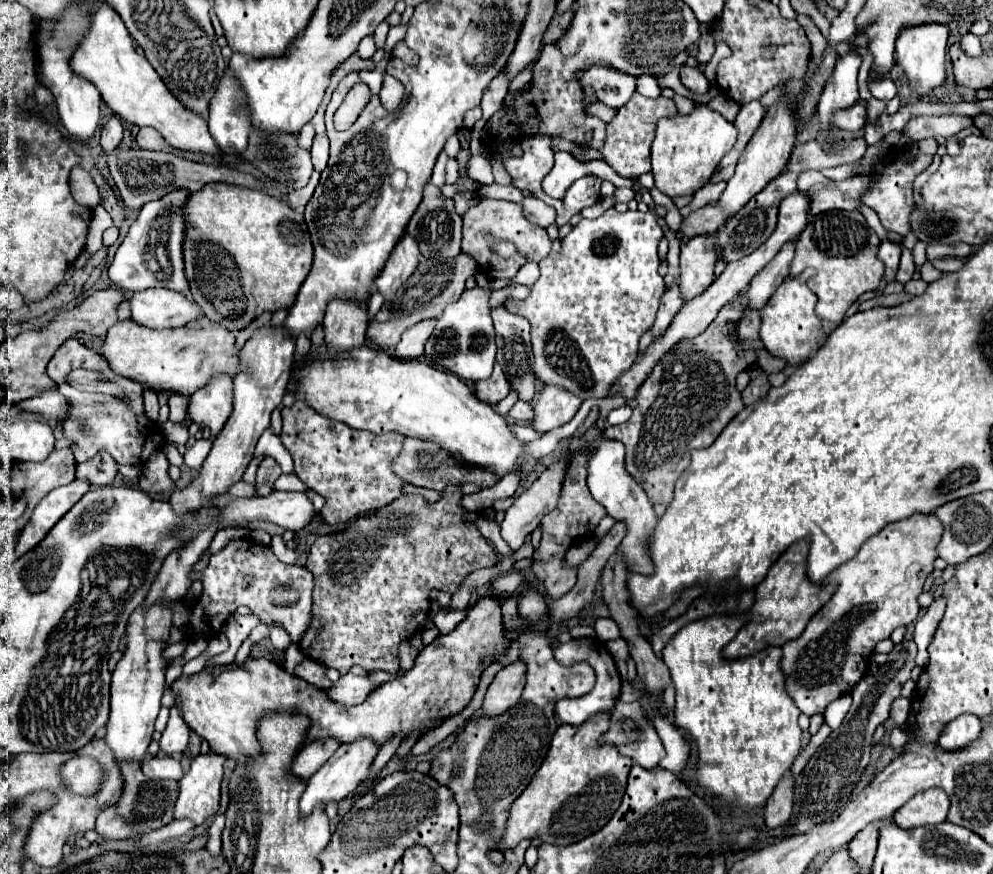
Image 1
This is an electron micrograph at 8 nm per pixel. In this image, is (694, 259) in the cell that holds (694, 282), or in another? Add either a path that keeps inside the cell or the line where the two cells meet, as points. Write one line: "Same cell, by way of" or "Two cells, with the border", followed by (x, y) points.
Same cell, by way of (691, 280)

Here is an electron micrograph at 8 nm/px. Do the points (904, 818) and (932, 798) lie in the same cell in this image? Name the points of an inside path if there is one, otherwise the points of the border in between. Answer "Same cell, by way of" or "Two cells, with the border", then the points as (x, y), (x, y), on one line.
Same cell, by way of (916, 816)

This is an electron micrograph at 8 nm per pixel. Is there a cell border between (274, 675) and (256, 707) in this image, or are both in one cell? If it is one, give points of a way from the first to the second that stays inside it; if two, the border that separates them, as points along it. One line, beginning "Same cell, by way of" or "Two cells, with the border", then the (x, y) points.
Same cell, by way of (265, 685)

